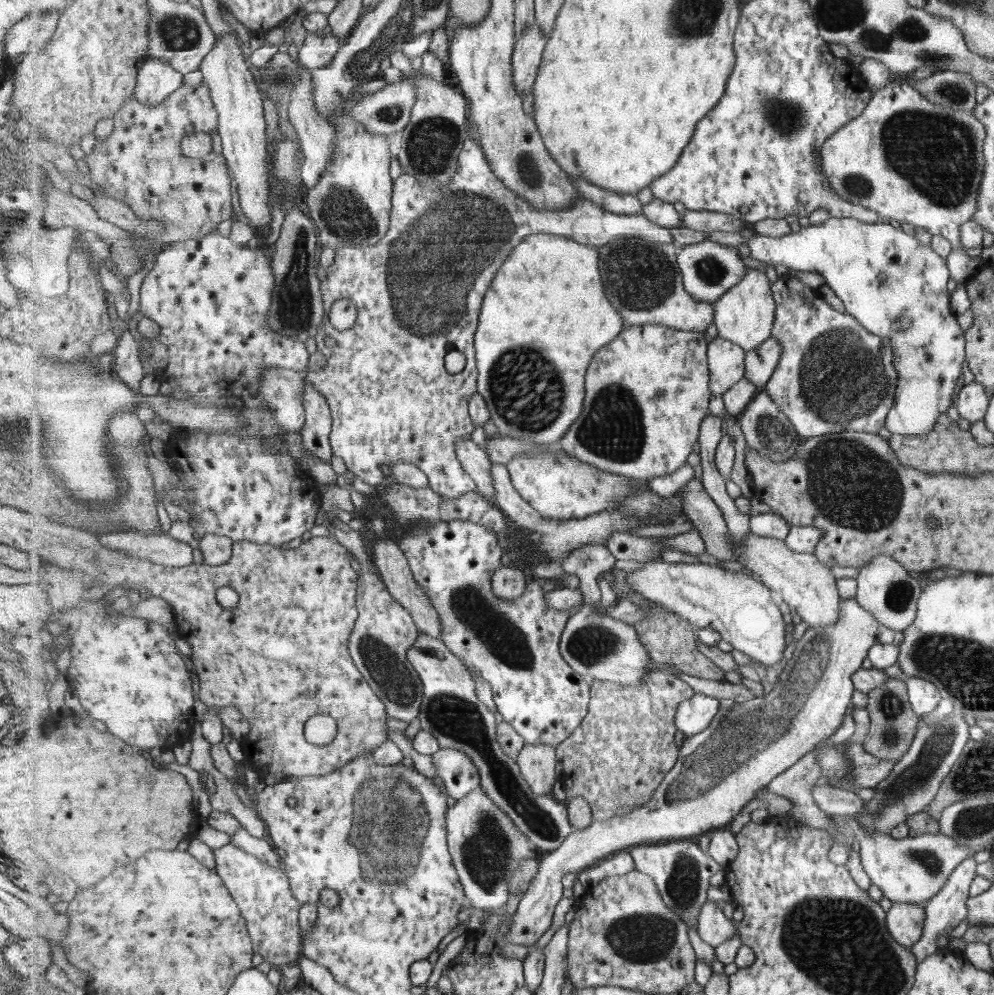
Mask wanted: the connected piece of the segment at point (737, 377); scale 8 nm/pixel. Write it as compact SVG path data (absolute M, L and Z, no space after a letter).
M719 336L715 337L708 348L708 361L710 373L712 374L709 380L709 388L711 393L715 395L724 395L733 386L741 382L746 376L746 350L741 348L737 343L725 340Z

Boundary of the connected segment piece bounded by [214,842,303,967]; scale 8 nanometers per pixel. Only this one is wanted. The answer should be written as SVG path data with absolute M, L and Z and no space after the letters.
M232 842L215 849L214 853L216 870L224 878L233 898L240 904L256 952L274 967L279 964L297 964L303 942L302 928L299 926L299 910L302 904L293 896L285 868L275 869Z

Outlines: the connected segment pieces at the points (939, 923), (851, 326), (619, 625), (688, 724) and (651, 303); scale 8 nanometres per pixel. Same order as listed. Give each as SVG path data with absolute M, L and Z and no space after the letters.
M972 856L965 857L958 863L954 863L952 869L953 872L947 877L943 888L923 904L924 919L921 934L909 948L916 964L925 960L928 956L932 956L932 954L938 950L937 938L939 938L939 936L948 938L951 930L966 917L965 912L968 912L968 910L965 910L965 900L968 900L967 888L970 887L973 876L975 876L975 861L973 861Z
M790 273L777 278L772 284L772 291L777 303L776 321L774 322L772 336L781 341L783 352L777 370L773 373L771 381L765 387L764 391L771 395L777 406L789 417L799 437L808 439L811 437L829 436L830 434L851 429L873 434L875 430L884 426L884 418L886 417L886 412L891 408L897 380L896 372L892 365L893 351L891 351L891 354L881 354L881 344L883 344L885 338L876 338L876 334L871 334L852 314L835 310L827 300L821 298L819 290L810 287L807 283L801 282L799 277L793 276Z
M583 605L577 613L571 615L560 642L560 652L573 670L579 671L591 683L613 681L625 686L637 686L644 683L645 673L651 671L647 671L648 664L657 665L647 653L647 648L643 647L635 626L604 616L595 606L591 605Z
M697 693L693 698L684 700L680 704L675 726L682 732L685 738L693 738L697 733L704 732L705 728L713 722L720 712L719 698Z
M637 237L619 239L598 248L607 294L621 310L627 325L659 324L687 331L705 331L715 323L714 303L699 301L684 287L677 255L679 248Z

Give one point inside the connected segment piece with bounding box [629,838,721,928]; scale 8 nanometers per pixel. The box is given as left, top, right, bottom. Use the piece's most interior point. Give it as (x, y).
(683, 872)

